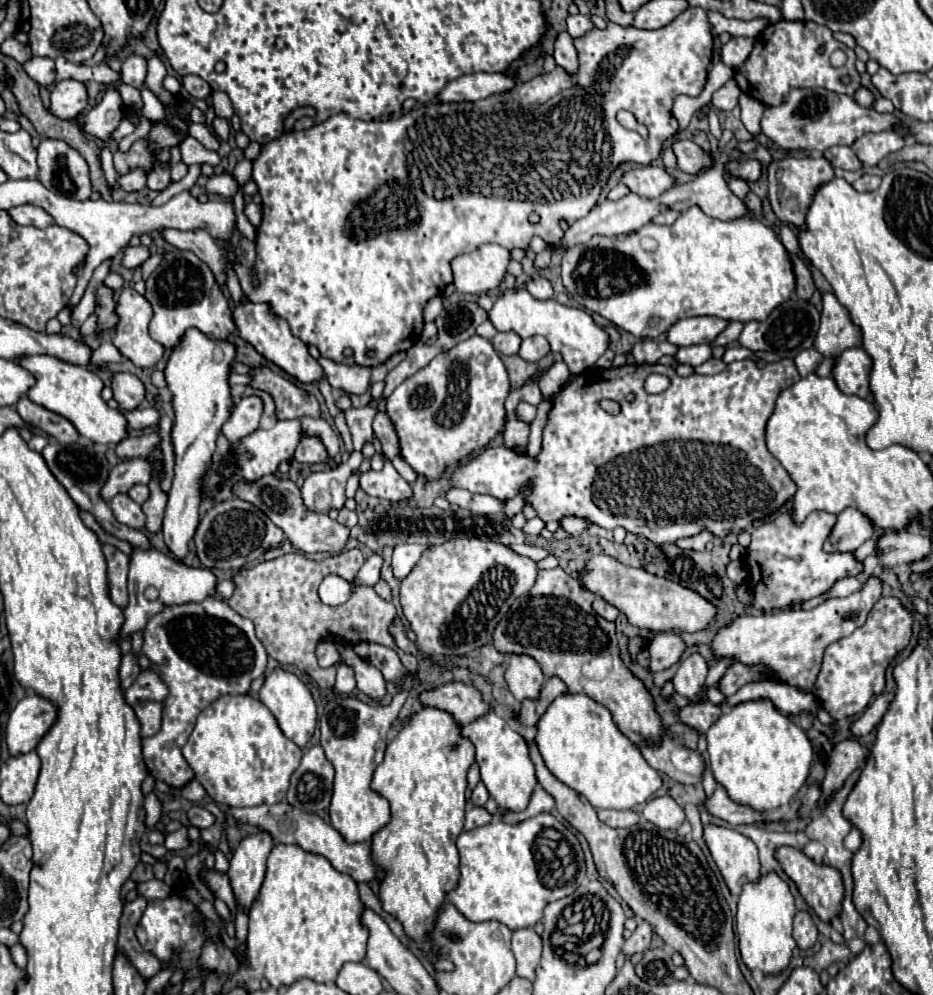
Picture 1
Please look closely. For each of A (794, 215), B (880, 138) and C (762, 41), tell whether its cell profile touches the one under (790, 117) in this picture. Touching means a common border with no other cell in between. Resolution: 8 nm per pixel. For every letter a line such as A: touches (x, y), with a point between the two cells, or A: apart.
A: touches (811, 153)
B: touches (871, 132)
C: touches (809, 88)

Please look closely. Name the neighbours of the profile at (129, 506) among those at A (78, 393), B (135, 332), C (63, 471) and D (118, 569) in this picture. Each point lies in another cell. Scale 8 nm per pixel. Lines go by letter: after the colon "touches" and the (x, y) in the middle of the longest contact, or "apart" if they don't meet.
A: apart
B: apart
C: touches (119, 521)
D: apart

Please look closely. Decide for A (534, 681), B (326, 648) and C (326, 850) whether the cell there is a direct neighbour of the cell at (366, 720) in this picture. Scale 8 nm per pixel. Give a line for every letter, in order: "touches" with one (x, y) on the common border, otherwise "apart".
A: apart
B: apart
C: touches (343, 835)

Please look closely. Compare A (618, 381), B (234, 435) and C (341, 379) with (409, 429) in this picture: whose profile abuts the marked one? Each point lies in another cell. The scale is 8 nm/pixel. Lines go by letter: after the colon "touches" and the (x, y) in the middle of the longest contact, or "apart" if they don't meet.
A: touches (469, 456)
B: apart
C: apart

